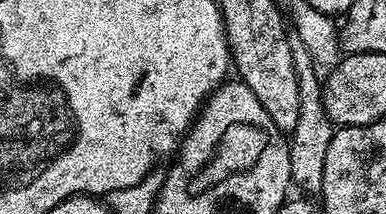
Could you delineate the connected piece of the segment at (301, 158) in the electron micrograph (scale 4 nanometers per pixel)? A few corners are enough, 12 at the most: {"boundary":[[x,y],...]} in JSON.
{"boundary":[[296,28],[287,32],[297,75],[298,123],[288,153],[292,184],[319,193],[335,125]]}

